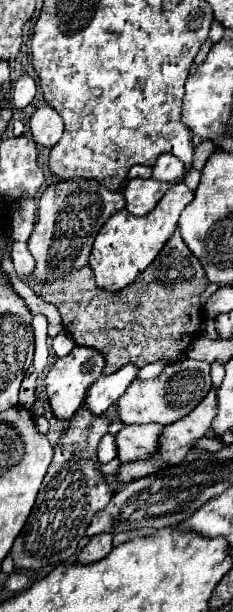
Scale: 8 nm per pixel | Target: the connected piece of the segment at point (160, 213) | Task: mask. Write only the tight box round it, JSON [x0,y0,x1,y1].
[90,183,194,291]

